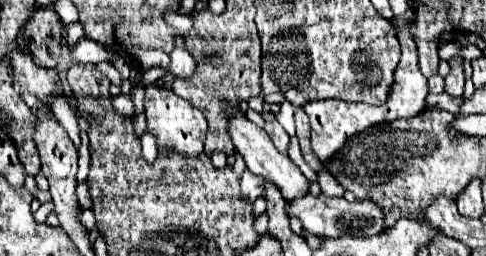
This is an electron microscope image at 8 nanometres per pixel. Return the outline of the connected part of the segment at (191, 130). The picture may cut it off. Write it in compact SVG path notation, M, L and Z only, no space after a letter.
M149 85L145 89L145 115L147 115L147 131L151 131L157 137L159 151L173 149L183 155L203 153L203 143L207 133L205 115L197 107L193 107L189 101L171 93L171 89Z

